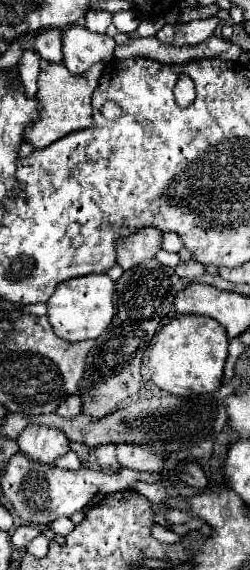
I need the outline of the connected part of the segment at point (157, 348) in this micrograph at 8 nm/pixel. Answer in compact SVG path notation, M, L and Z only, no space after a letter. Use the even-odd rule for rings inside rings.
M178 315L168 325L162 327L152 347L150 353L152 381L160 389L180 397L212 393L220 387L226 357L228 337L226 329L218 321L202 315Z

